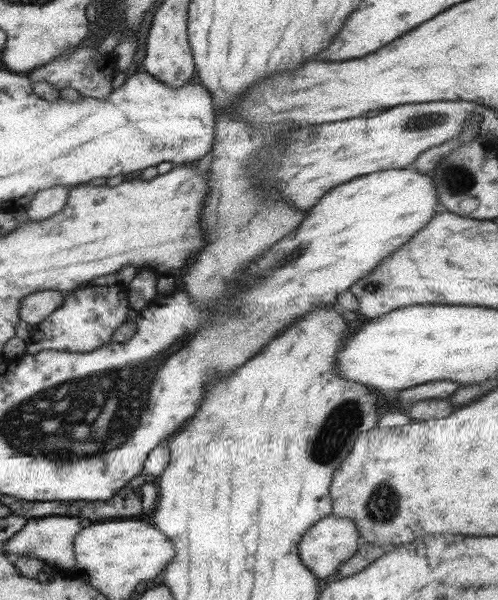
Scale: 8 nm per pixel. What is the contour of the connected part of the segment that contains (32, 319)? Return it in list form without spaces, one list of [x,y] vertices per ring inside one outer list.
[[[41,290],[26,296],[19,307],[18,320],[22,320],[30,327],[36,326],[57,308],[61,308],[63,295],[63,292]]]

